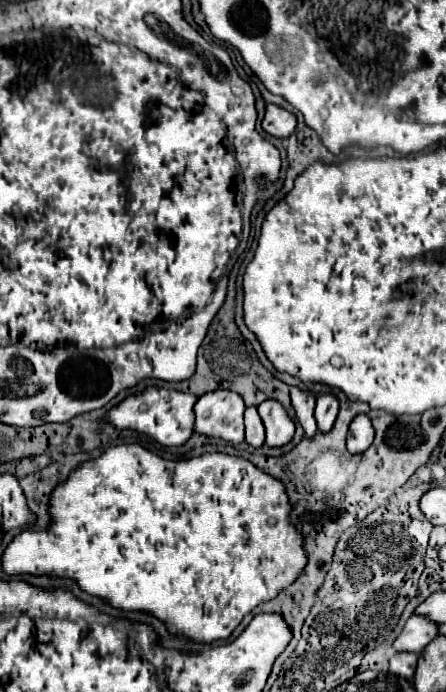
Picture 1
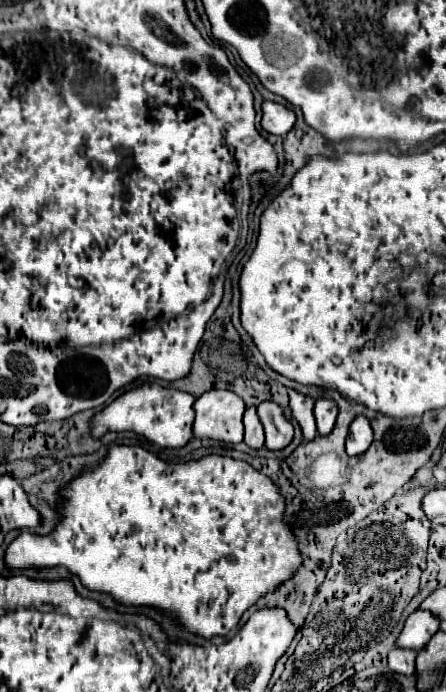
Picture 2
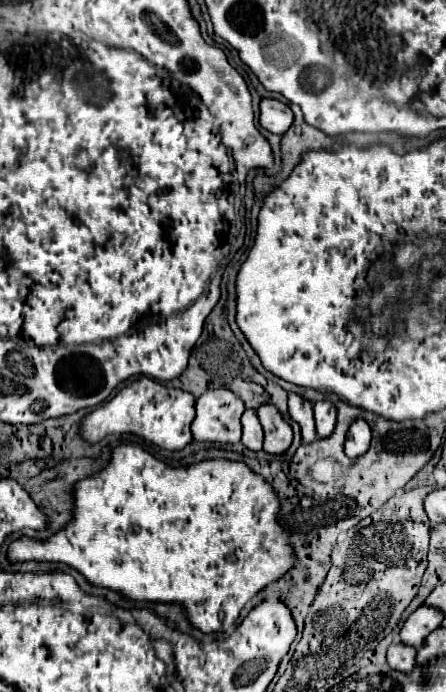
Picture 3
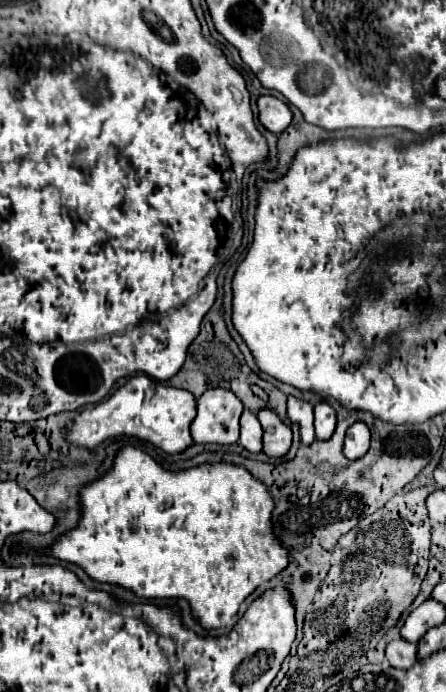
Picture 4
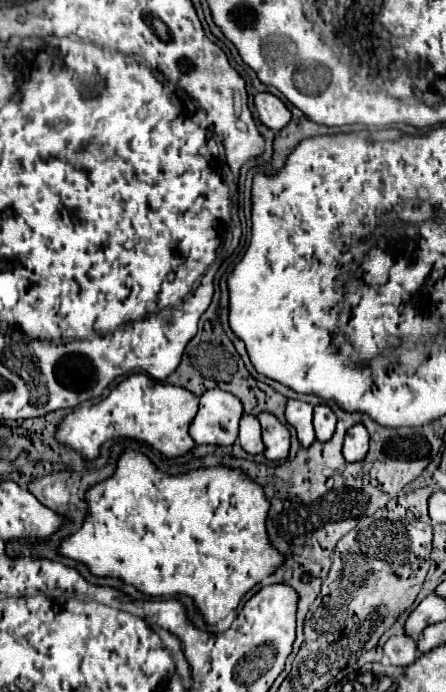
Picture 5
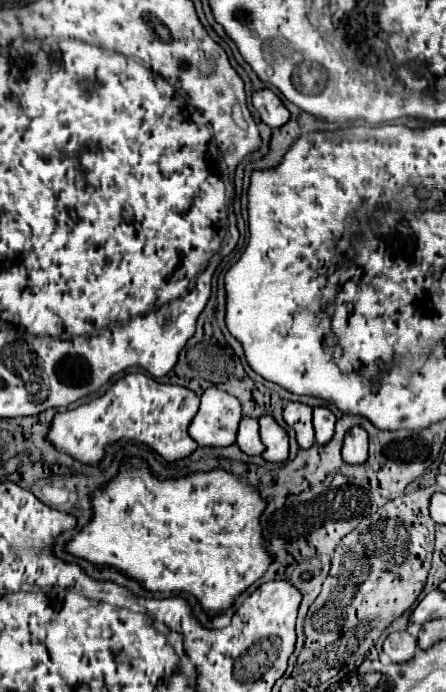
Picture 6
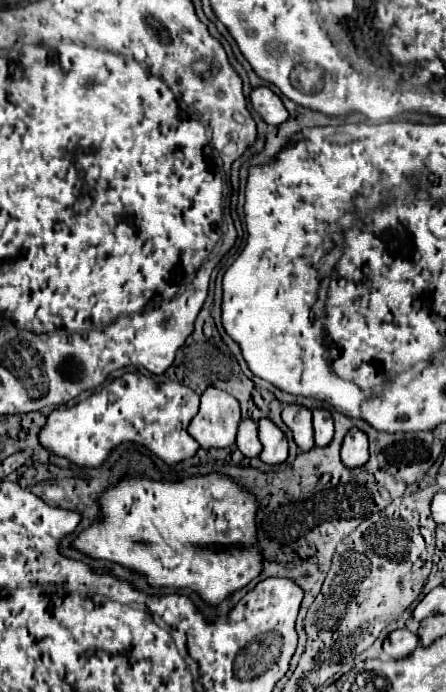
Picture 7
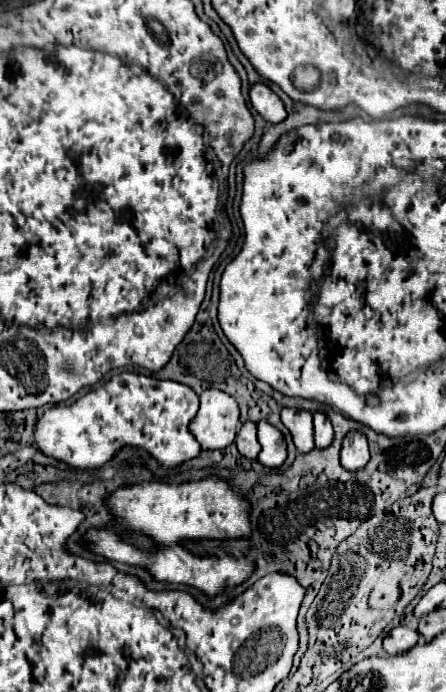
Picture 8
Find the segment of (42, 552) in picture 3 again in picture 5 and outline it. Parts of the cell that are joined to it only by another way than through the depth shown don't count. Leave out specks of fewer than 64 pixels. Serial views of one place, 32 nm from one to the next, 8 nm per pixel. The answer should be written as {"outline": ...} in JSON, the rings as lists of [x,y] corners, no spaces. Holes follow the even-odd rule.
{"outline":[[[126,450],[118,458],[114,474],[110,478],[94,484],[92,488],[88,488],[84,500],[88,504],[86,518],[84,518],[84,522],[82,522],[82,526],[80,526],[78,532],[70,534],[66,540],[60,542],[58,554],[64,556],[64,558],[70,558],[70,560],[76,560],[76,562],[84,564],[90,570],[92,576],[98,576],[98,578],[118,578],[124,584],[134,586],[138,592],[142,592],[146,596],[178,596],[178,594],[188,596],[188,598],[192,598],[194,606],[198,608],[198,612],[202,614],[202,618],[204,618],[204,622],[208,626],[216,626],[218,622],[228,620],[232,616],[232,612],[238,608],[238,604],[244,598],[244,594],[250,592],[256,584],[260,584],[266,576],[274,574],[284,564],[284,554],[270,542],[268,530],[266,530],[266,518],[268,518],[268,510],[270,510],[270,500],[264,494],[264,488],[258,482],[254,482],[242,470],[234,470],[234,468],[228,468],[228,466],[214,466],[214,468],[196,468],[196,470],[190,470],[186,474],[170,476],[170,474],[158,470],[156,464],[148,456],[144,456],[142,452],[138,452],[138,450]]]}

